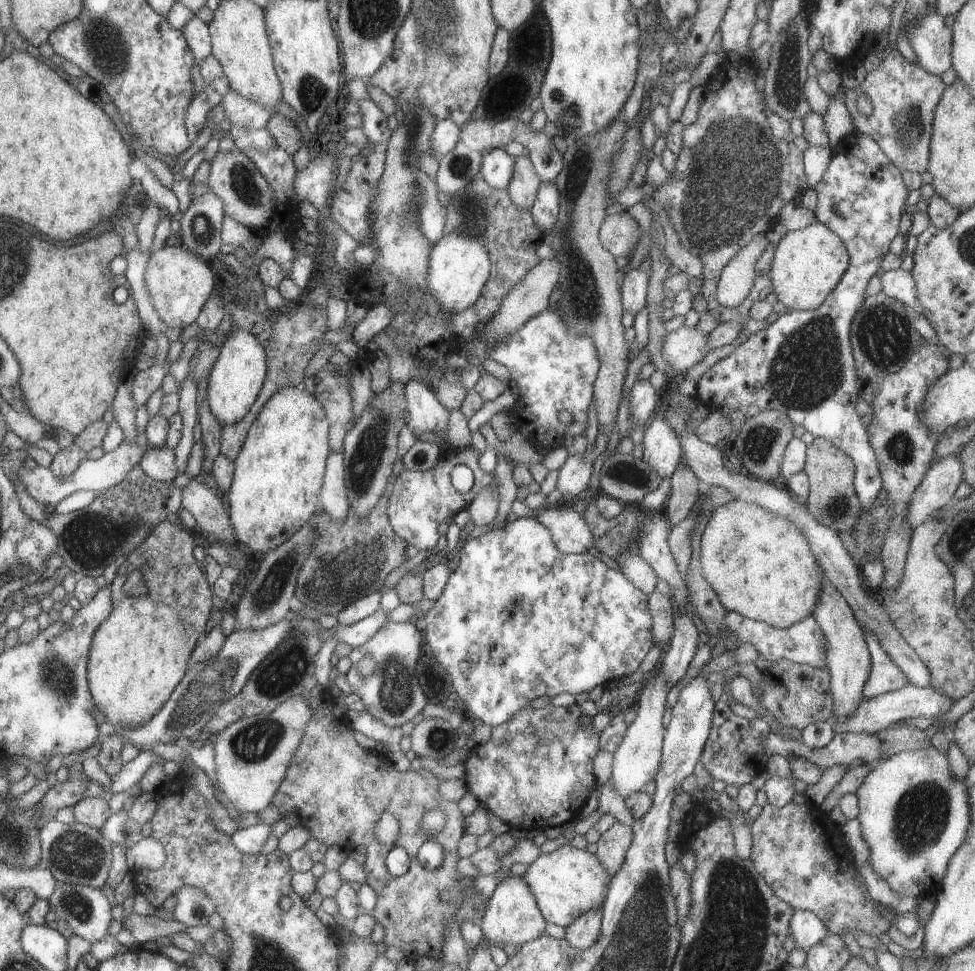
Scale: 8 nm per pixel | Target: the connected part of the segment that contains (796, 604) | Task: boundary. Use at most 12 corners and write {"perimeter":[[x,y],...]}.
{"perimeter":[[740,499],[701,534],[722,606],[781,629],[821,566],[787,518]]}

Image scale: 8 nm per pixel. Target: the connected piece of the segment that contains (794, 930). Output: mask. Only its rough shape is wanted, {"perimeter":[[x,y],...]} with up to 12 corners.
{"perimeter":[[796,910],[790,930],[796,946],[807,950],[830,934],[809,910]]}

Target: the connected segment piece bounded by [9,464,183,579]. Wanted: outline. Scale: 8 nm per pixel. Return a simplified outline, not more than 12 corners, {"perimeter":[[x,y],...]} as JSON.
{"perimeter":[[138,464],[85,508],[43,515],[9,472],[22,510],[56,534],[78,576],[104,574],[182,494]]}

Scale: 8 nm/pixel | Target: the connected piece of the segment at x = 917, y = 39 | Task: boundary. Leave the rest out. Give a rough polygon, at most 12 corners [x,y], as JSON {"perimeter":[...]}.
{"perimeter":[[935,10],[908,38],[933,75],[953,66],[953,28]]}

